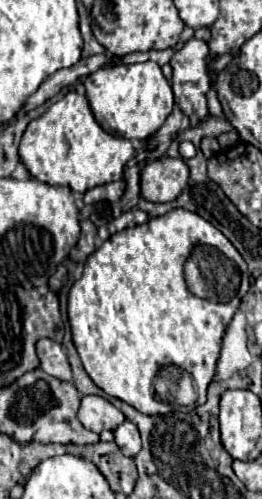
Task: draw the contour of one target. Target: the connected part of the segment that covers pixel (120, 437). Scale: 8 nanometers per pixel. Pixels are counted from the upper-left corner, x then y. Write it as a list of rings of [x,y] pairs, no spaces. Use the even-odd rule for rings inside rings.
[[[131,421],[121,423],[121,427],[117,427],[113,433],[115,433],[115,443],[119,445],[119,449],[121,449],[123,455],[135,457],[141,451],[139,429]]]

